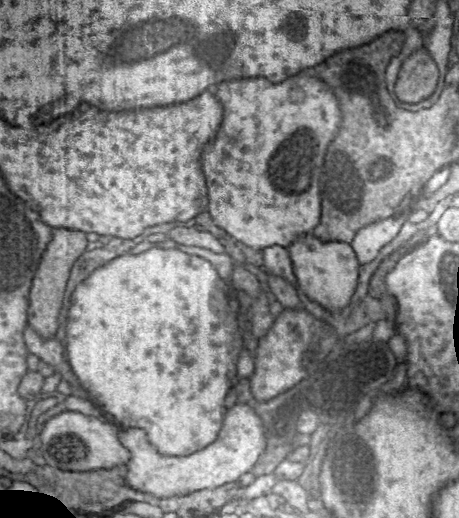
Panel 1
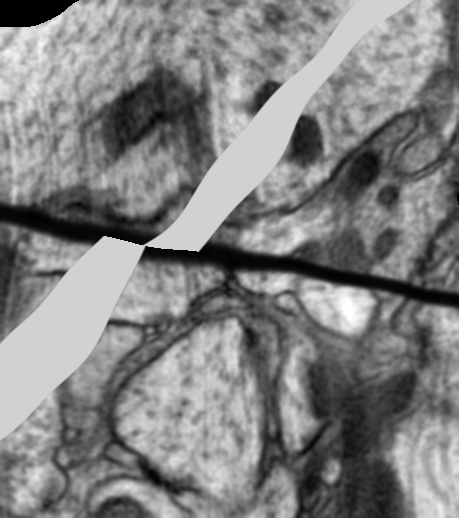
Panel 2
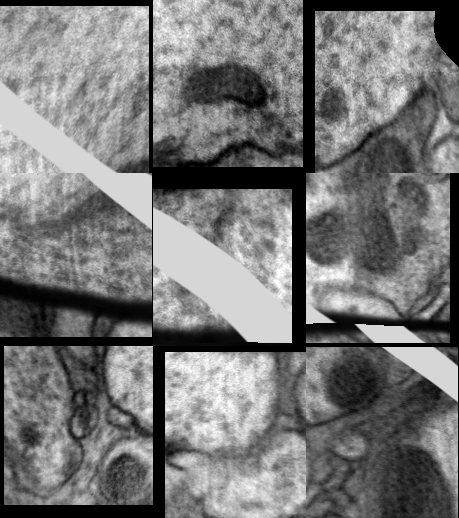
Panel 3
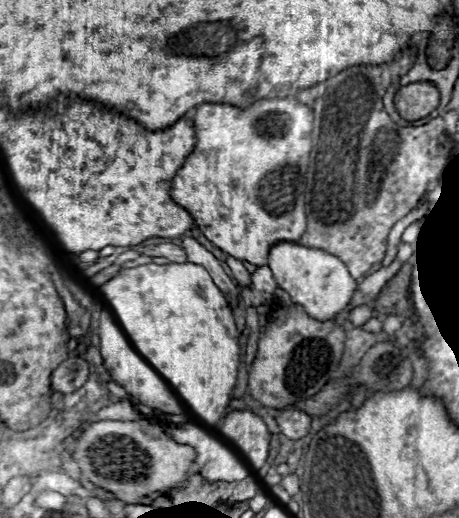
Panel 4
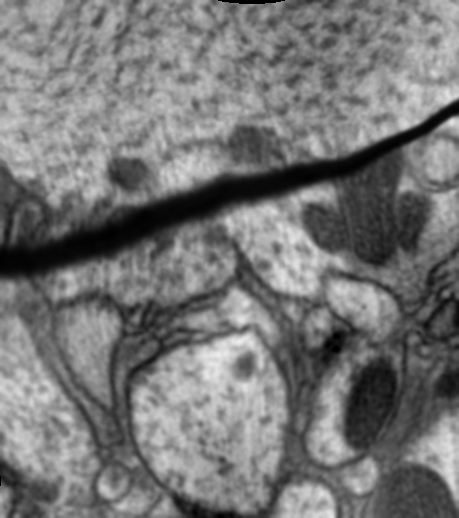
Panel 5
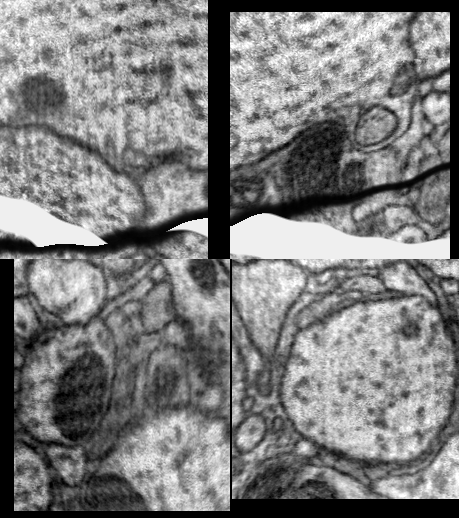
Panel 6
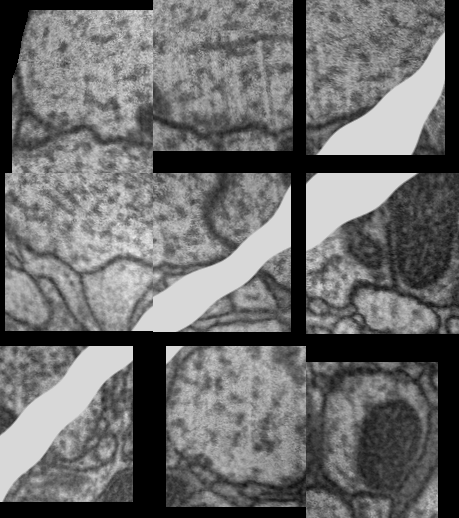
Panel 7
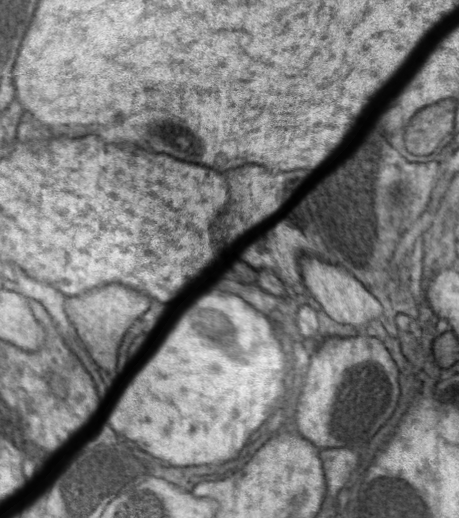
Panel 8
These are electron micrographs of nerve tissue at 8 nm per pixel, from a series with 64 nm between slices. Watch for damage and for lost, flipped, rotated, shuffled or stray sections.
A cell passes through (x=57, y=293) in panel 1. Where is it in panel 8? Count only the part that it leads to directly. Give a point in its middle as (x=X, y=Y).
(x=100, y=318)

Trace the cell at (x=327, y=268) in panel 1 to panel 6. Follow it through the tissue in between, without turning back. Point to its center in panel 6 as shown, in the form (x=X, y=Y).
(x=79, y=293)

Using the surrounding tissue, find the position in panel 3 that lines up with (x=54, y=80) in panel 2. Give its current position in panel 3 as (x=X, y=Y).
(x=113, y=43)

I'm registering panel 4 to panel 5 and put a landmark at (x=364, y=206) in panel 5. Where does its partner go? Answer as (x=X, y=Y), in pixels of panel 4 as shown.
(x=327, y=153)

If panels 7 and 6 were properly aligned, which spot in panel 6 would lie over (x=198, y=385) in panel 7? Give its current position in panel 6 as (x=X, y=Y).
(x=316, y=361)

